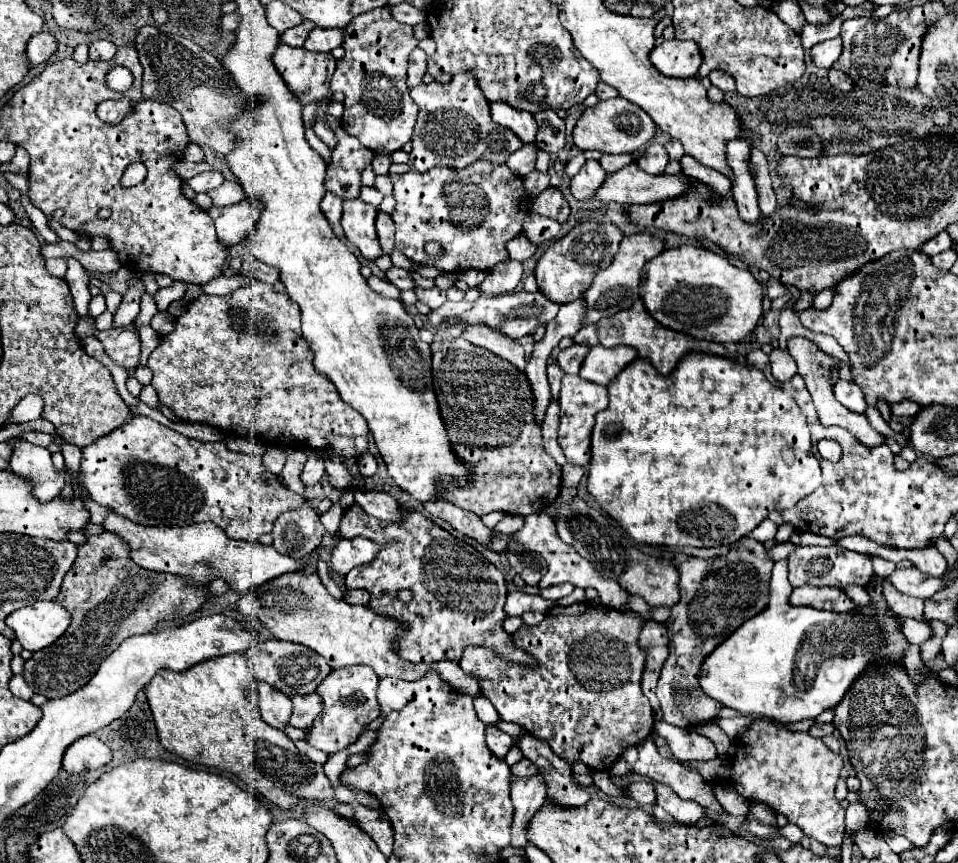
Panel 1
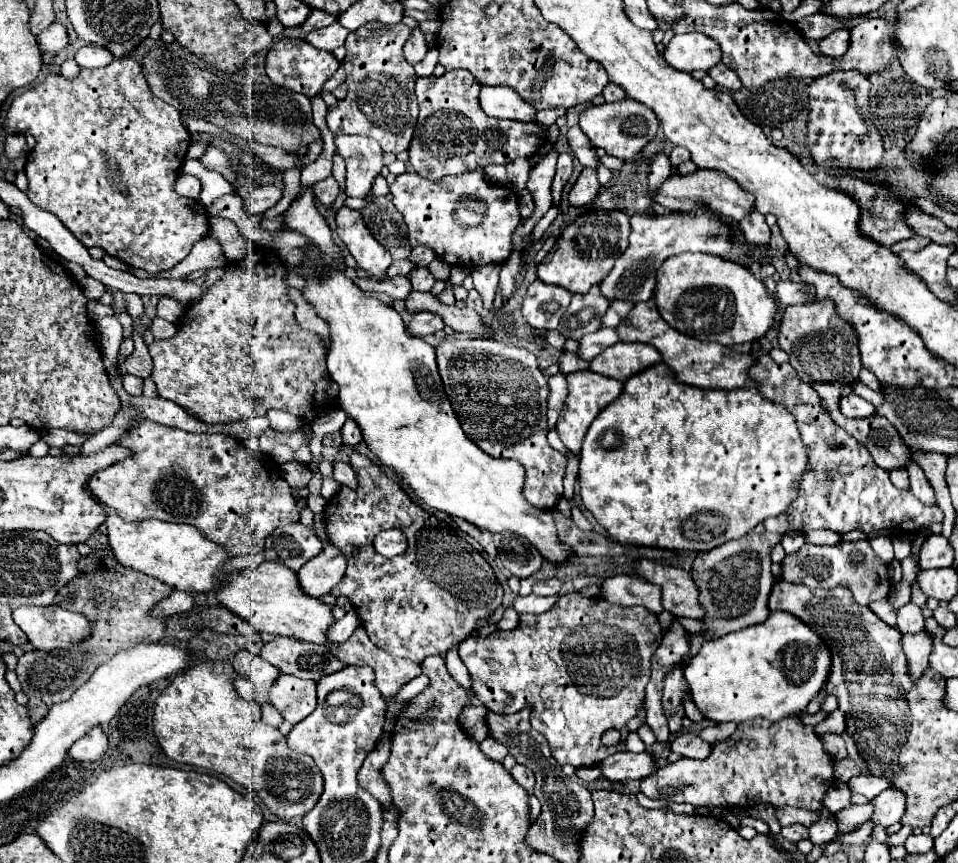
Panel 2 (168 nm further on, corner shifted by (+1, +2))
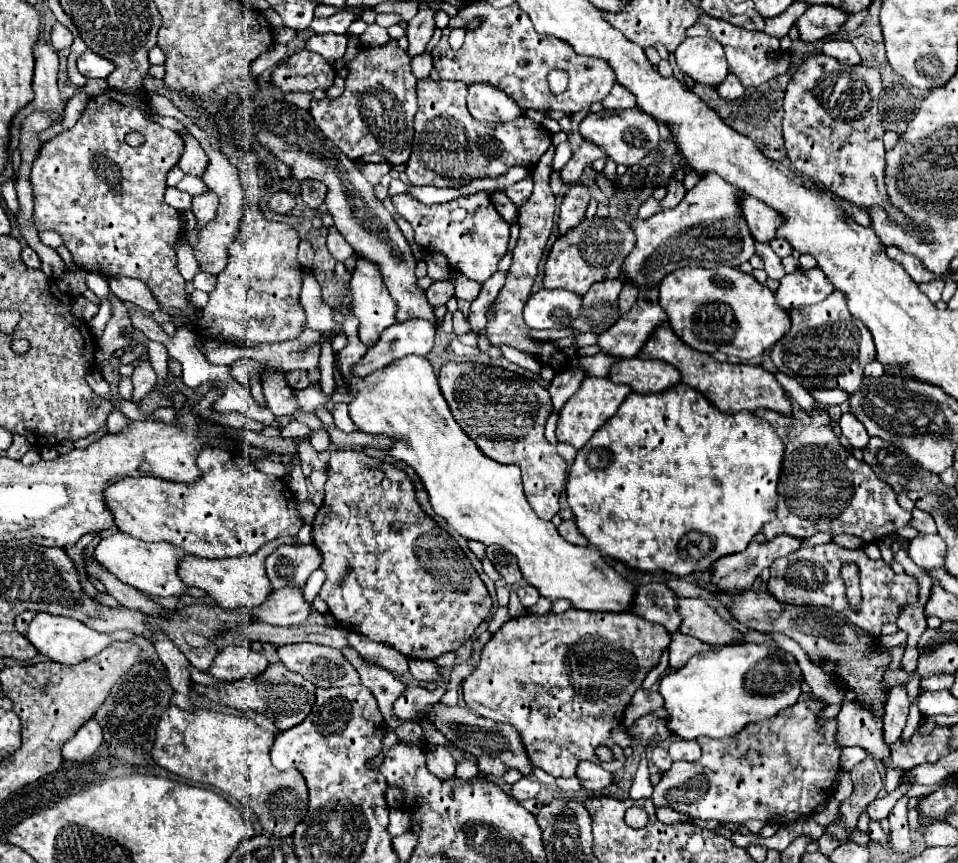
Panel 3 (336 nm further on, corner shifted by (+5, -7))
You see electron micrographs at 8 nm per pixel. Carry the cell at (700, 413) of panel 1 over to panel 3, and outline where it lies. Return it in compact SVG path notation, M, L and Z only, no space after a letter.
M678 382L674 388L668 388L658 394L630 392L628 398L622 402L622 406L618 408L618 412L594 432L594 436L588 440L586 446L582 446L582 450L578 450L578 456L570 468L570 480L566 484L566 494L568 494L568 504L574 512L580 532L586 536L588 544L598 548L604 556L624 562L630 568L640 570L640 572L664 570L676 576L686 576L690 572L708 570L720 556L744 550L750 544L750 540L760 532L762 524L774 518L782 462L784 462L784 442L778 436L776 428L772 428L772 424L768 424L766 418L760 418L754 412L748 412L748 414L736 412L736 418L730 418L730 414L714 408L700 392Z

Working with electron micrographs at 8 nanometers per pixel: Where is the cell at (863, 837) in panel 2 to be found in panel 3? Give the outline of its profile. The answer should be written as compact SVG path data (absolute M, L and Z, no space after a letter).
M898 786L892 794L888 794L888 796L884 796L884 798L876 798L876 800L868 806L870 822L878 822L878 820L888 818L888 814L890 814L890 810L894 808L896 800L898 800L906 790L910 790L910 788L908 788L908 786Z

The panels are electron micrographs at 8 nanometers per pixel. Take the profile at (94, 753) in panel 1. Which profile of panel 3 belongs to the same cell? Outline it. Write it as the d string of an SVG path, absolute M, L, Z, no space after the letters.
M88 720L74 738L70 738L64 748L62 748L62 756L64 760L70 762L84 762L88 760L102 744L102 728L98 726L96 720Z

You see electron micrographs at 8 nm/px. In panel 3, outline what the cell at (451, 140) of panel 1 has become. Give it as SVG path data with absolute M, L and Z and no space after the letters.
M432 78L418 80L418 112L414 116L414 144L412 144L410 160L406 164L406 176L412 186L450 188L450 186L458 186L466 178L482 176L482 172L484 176L500 176L510 166L534 168L536 160L540 160L540 156L552 146L550 132L542 124L530 120L528 116L520 116L514 122L506 122L506 124L474 120L466 106L466 94L468 94L468 86L460 82L450 82L450 80L434 82Z

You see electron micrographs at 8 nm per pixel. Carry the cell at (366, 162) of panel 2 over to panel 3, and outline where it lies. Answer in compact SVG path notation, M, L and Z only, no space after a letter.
M368 162L368 164L362 164L362 166L360 166L360 172L364 174L364 178L366 178L372 186L376 186L376 184L380 184L380 178L390 172L390 168L392 168L392 164L388 164L388 162L380 162L380 164Z

